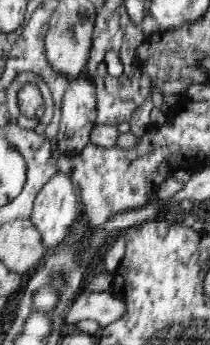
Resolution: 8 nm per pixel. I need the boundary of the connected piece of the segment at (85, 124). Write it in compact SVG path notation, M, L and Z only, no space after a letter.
M85 75L71 80L62 99L57 151L77 151L90 143L90 133L96 121L97 94Z

